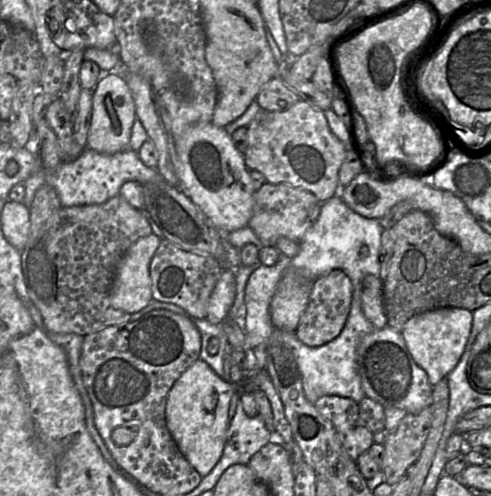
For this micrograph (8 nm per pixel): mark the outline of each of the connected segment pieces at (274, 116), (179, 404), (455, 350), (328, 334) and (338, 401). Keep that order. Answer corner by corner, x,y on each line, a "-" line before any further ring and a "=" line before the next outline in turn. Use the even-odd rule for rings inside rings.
299,100
285,111
260,110
247,126
247,149
243,156
247,168
261,172
266,182
289,184
309,191
321,202
326,202
334,196
339,185
339,170
345,154
346,146
331,132
324,112
=
199,358
180,375
169,391
165,410
167,429
182,455
202,478
214,468
223,453
233,393
233,386
=
444,307
410,318
401,334
414,361
426,371
428,380
435,386
458,364
468,341
473,312
464,308
=
333,269
317,278
313,283
307,307
295,330
297,338
309,347
320,347
335,339
348,318
352,293
352,282
340,269
=
326,395
313,404
323,417
332,422
342,446
355,462
372,446
374,433
362,424
356,401
338,395

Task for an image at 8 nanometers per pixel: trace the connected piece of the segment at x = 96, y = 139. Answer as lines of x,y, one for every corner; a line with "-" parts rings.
116,71
100,78
93,90
93,108
87,147
103,154
114,154
127,149
132,126
136,120
136,112
126,79
122,73

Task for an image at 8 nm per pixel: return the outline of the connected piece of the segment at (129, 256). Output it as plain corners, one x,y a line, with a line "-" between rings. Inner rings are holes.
151,233
138,239
125,252
117,266
110,291
113,308
133,314
153,299
149,266
160,242
161,237

